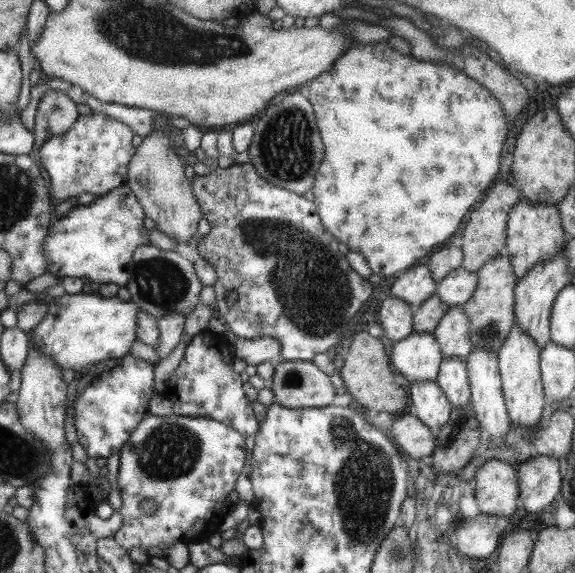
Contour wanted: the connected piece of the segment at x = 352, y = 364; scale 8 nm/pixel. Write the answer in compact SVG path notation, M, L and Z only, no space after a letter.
M365 332L354 336L338 372L348 394L353 396L355 402L361 404L363 408L367 406L369 411L399 414L402 410L407 410L407 406L411 406L412 382L395 370L391 362L391 350L387 350L387 342L383 342L383 338L372 337Z

